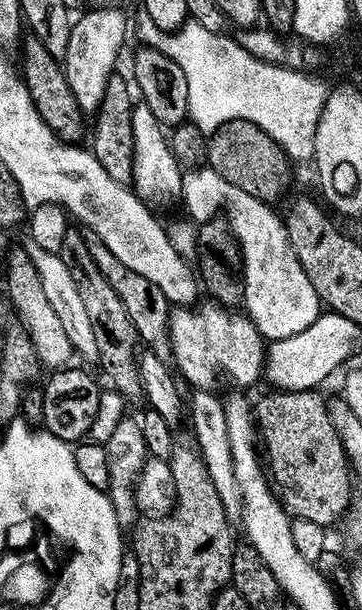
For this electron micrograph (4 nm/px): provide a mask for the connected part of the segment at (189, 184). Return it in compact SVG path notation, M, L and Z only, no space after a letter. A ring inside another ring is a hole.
M193 166L184 173L181 195L186 210L194 216L192 219L197 222L214 219L221 207L225 206L227 208L225 222L231 229L242 252L242 272L245 282L243 306L262 336L271 342L282 340L283 338L297 336L315 322L321 313L318 292L311 284L311 280L290 242L284 219L278 214L278 211L276 214L272 209L274 207L268 201L247 194L245 190L241 190L233 183L227 182L214 168L208 166Z

